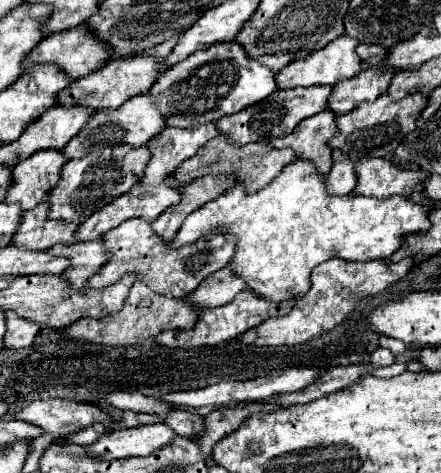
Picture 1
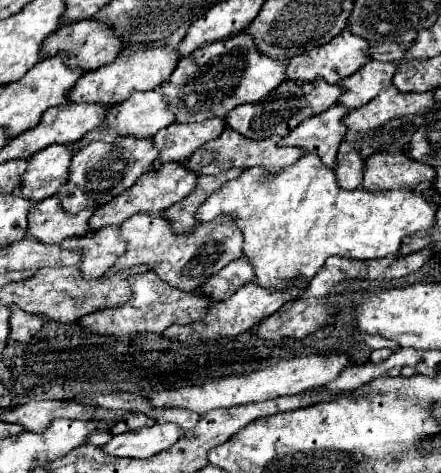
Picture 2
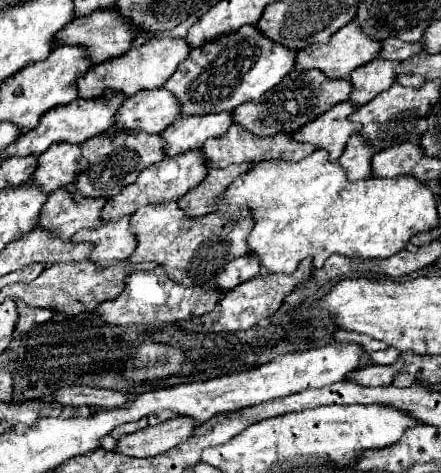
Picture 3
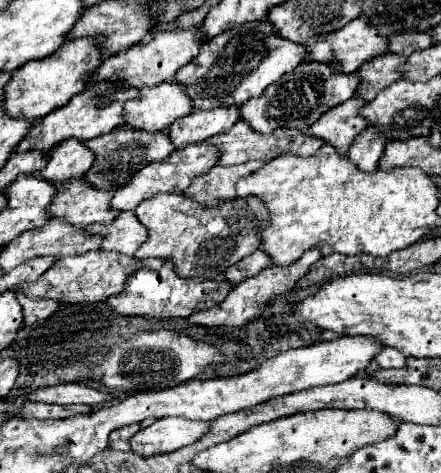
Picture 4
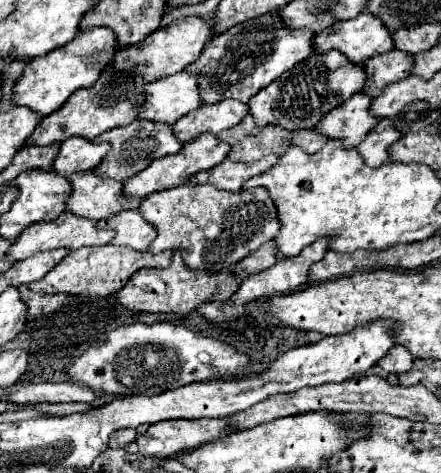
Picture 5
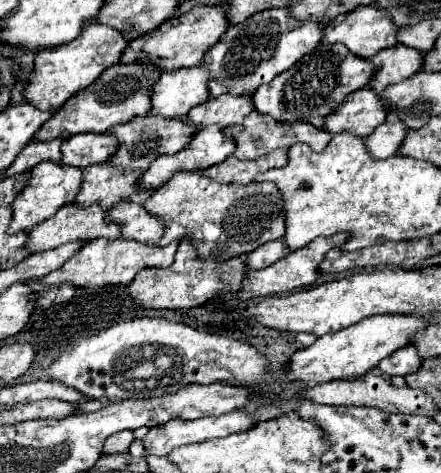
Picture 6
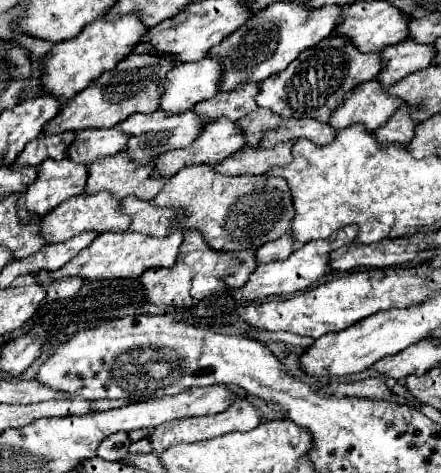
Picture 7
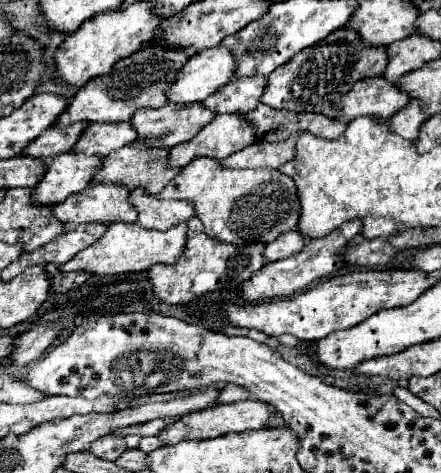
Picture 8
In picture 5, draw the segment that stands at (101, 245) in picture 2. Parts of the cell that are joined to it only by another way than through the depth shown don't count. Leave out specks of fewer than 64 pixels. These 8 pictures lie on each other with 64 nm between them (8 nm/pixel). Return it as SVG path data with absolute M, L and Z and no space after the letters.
M122 210L106 220L98 220L100 228L116 230L116 238L112 244L130 246L136 250L144 250L156 238L156 226L148 224L140 210Z

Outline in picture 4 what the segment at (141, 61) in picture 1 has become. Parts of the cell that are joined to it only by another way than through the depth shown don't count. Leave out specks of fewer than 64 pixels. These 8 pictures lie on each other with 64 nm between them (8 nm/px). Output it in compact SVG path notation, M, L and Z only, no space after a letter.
M200 26L192 28L174 28L168 32L150 32L144 40L142 46L134 44L128 50L122 50L114 56L108 56L104 64L96 70L96 76L92 80L126 80L130 86L144 88L144 86L156 86L164 80L172 80L176 72L188 64L192 58L196 58L200 44L202 44L202 34Z

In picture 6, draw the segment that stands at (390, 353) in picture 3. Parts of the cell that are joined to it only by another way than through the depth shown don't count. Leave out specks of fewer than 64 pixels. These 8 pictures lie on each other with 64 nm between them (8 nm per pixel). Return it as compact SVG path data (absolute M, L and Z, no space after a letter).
M408 344L400 350L396 350L392 356L384 358L378 368L386 376L406 376L412 372L418 372L422 366L424 358L418 354L418 348L414 344Z

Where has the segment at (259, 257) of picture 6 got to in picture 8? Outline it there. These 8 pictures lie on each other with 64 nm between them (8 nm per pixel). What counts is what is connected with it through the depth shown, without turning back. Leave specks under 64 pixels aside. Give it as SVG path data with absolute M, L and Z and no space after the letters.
M290 230L290 232L280 234L274 242L270 242L266 246L266 250L264 250L264 256L268 260L282 260L282 258L298 254L302 248L304 248L304 236L302 236L302 232Z

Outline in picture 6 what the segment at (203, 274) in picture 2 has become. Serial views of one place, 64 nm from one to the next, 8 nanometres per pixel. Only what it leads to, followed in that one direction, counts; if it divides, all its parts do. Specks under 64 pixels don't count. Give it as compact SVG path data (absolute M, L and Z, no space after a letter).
M202 170L180 172L160 186L144 204L154 216L164 218L164 236L158 246L172 240L190 238L198 246L198 254L206 260L224 260L250 254L258 246L278 240L286 234L286 210L280 190L272 182L222 184L204 176Z

